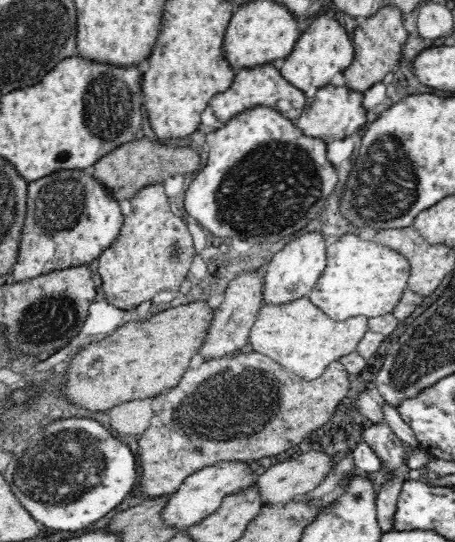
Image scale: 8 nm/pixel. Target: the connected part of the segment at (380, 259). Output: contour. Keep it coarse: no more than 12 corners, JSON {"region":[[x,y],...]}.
{"region":[[345,229],[307,296],[329,318],[392,311],[408,260]]}

